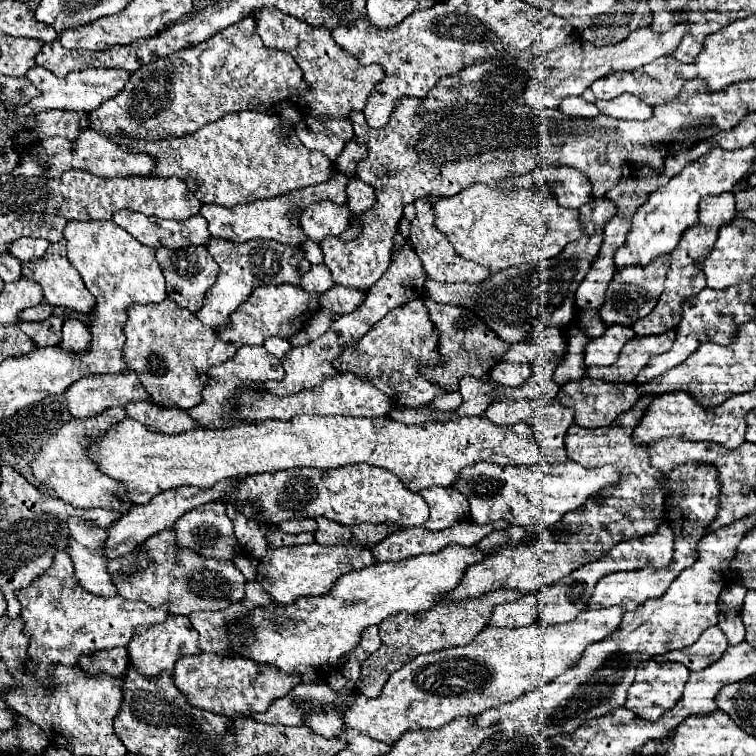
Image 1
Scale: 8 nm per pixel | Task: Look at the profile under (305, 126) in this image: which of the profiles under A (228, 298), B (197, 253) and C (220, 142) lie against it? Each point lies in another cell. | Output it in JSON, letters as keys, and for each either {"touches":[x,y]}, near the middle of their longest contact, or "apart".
{"A":"apart","B":"apart","C":{"touches":[309,149]}}

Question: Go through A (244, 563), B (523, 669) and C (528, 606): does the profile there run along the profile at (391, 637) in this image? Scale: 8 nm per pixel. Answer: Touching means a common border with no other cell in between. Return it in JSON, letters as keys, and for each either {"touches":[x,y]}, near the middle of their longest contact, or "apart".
{"A":"apart","B":{"touches":[416,658]},"C":{"touches":[501,603]}}

